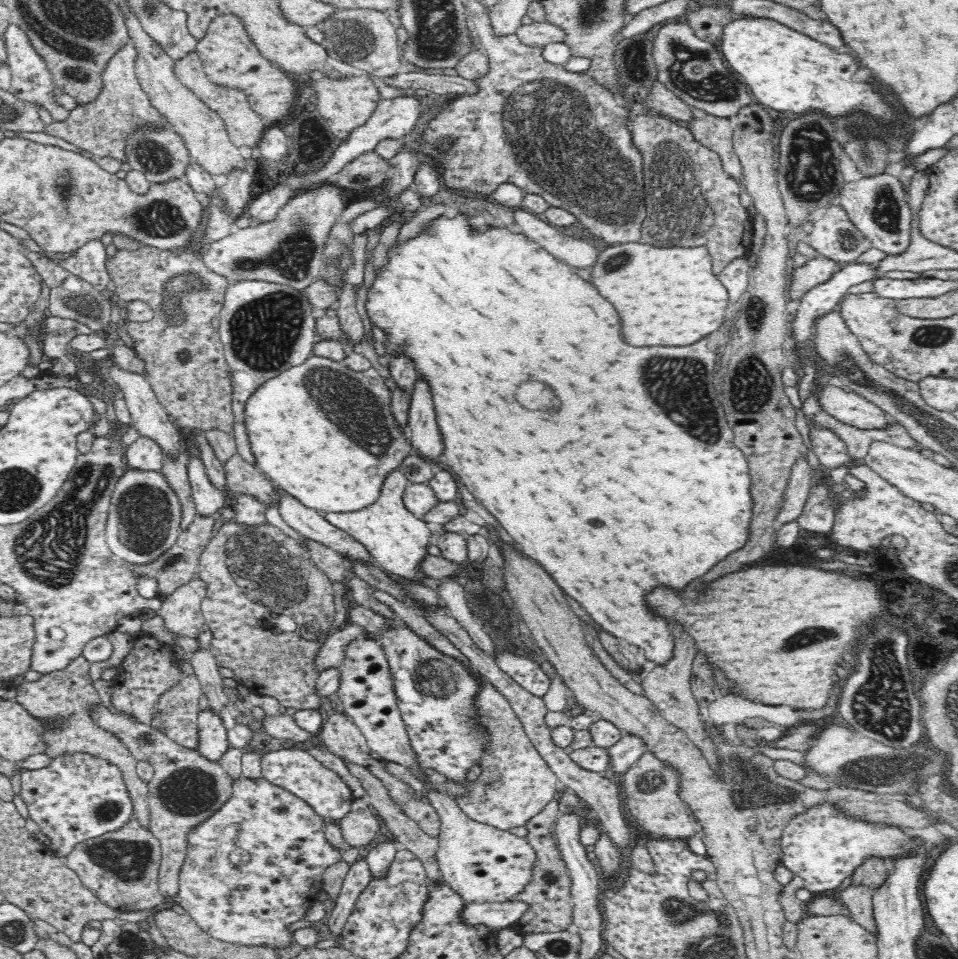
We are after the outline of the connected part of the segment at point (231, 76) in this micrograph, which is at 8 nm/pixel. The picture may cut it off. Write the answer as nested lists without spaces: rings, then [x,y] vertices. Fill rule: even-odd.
[[[231,14],[217,16],[196,45],[195,50],[203,62],[205,74],[215,84],[239,89],[246,94],[249,106],[263,120],[276,124],[290,110],[296,96],[296,84],[292,76],[282,68],[274,68],[272,61],[264,58],[244,29],[244,23]]]

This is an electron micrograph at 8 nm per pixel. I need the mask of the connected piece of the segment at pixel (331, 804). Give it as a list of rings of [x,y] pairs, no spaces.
[[[286,746],[280,750],[263,752],[261,776],[305,800],[323,818],[325,836],[330,844],[342,851],[348,848],[338,822],[342,816],[350,812],[350,806],[355,798],[336,773],[324,767],[304,747]]]

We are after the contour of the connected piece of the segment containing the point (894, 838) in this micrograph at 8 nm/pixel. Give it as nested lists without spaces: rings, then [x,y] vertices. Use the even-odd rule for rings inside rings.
[[[816,805],[798,816],[792,817],[781,836],[780,848],[783,852],[782,864],[804,881],[804,887],[811,893],[834,892],[844,878],[853,874],[868,856],[896,858],[904,852],[918,852],[924,842],[919,838],[909,838],[894,825],[880,827],[876,823],[864,823],[846,817],[836,806]]]

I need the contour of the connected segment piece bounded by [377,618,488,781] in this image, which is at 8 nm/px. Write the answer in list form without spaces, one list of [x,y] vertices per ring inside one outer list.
[[[399,618],[389,620],[392,628],[384,632],[384,636],[377,638],[383,646],[390,672],[392,673],[394,691],[397,697],[397,706],[401,711],[403,721],[406,723],[407,733],[413,751],[419,760],[419,765],[426,768],[434,768],[441,775],[456,781],[464,781],[466,772],[478,764],[488,737],[482,729],[478,729],[474,721],[475,696],[479,692],[478,681],[470,675],[470,671],[462,663],[448,657],[426,641],[416,637],[406,623]]]

